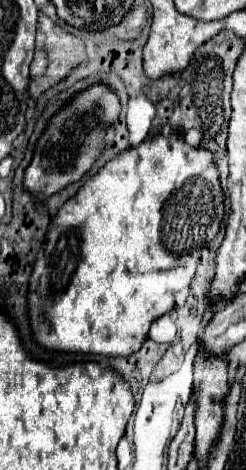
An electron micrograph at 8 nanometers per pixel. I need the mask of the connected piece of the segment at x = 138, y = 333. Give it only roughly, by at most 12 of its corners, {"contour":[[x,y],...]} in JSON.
{"contour":[[124,150],[28,280],[48,352],[130,356],[224,220],[208,150]]}

